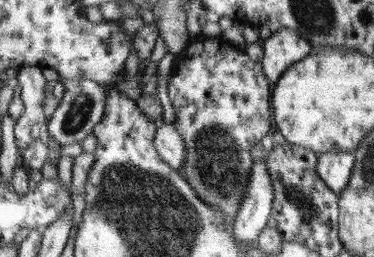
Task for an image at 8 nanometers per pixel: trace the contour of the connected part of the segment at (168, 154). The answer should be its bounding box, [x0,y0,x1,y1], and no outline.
[155,122,187,173]

